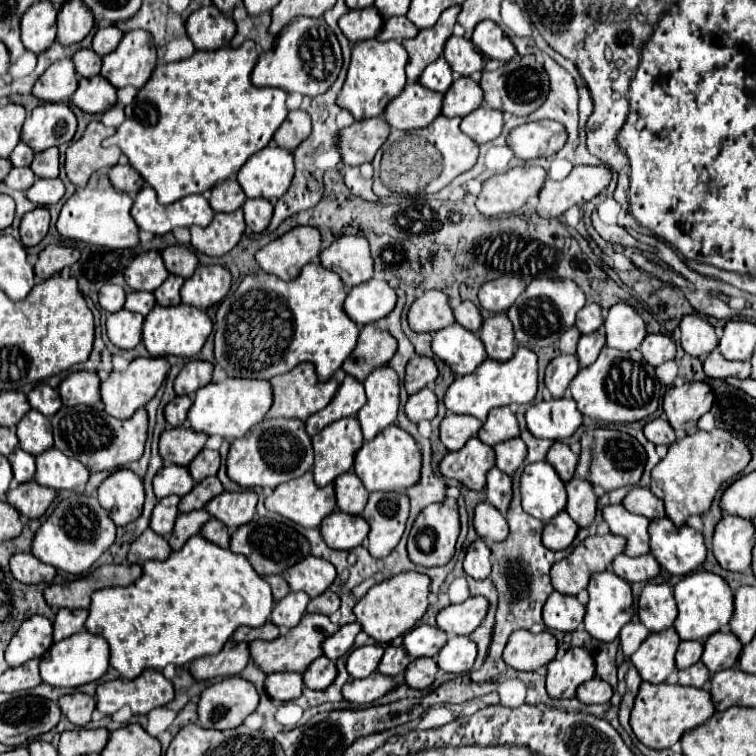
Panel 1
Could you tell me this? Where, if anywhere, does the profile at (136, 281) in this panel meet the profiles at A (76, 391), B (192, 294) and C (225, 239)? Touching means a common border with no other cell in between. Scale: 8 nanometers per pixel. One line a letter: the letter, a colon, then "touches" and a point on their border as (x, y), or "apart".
A: apart
B: apart
C: apart

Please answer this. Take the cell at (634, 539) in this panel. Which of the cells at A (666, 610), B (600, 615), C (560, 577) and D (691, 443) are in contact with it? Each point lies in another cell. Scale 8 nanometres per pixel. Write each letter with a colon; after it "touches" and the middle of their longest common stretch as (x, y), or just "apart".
A: apart
B: apart
C: touches (620, 536)
D: touches (634, 512)

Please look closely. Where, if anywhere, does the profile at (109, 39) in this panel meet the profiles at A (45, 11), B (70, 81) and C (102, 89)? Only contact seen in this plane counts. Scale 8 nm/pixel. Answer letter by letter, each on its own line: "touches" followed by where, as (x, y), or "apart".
A: apart
B: apart
C: apart

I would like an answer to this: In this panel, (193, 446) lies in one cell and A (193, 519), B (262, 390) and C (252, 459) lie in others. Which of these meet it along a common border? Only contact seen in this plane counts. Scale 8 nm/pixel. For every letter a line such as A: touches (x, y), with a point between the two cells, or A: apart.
A: apart
B: touches (197, 431)
C: apart

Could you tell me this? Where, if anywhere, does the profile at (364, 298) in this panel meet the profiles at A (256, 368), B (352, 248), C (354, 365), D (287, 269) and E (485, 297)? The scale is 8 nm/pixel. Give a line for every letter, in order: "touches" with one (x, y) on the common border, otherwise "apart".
A: touches (347, 314)
B: touches (359, 284)
C: touches (368, 324)
D: apart
E: apart

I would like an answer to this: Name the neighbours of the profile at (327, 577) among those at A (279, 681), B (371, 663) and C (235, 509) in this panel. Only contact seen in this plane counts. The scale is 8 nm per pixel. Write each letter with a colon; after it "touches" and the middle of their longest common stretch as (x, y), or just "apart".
A: apart
B: apart
C: apart

